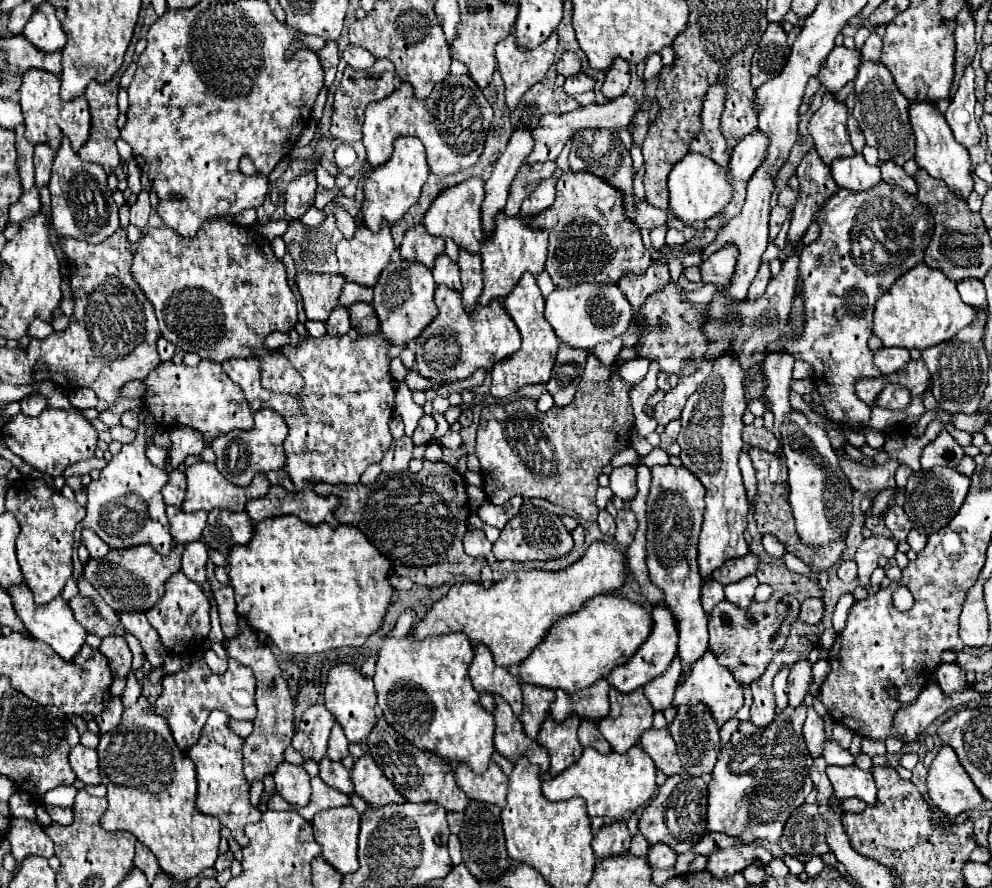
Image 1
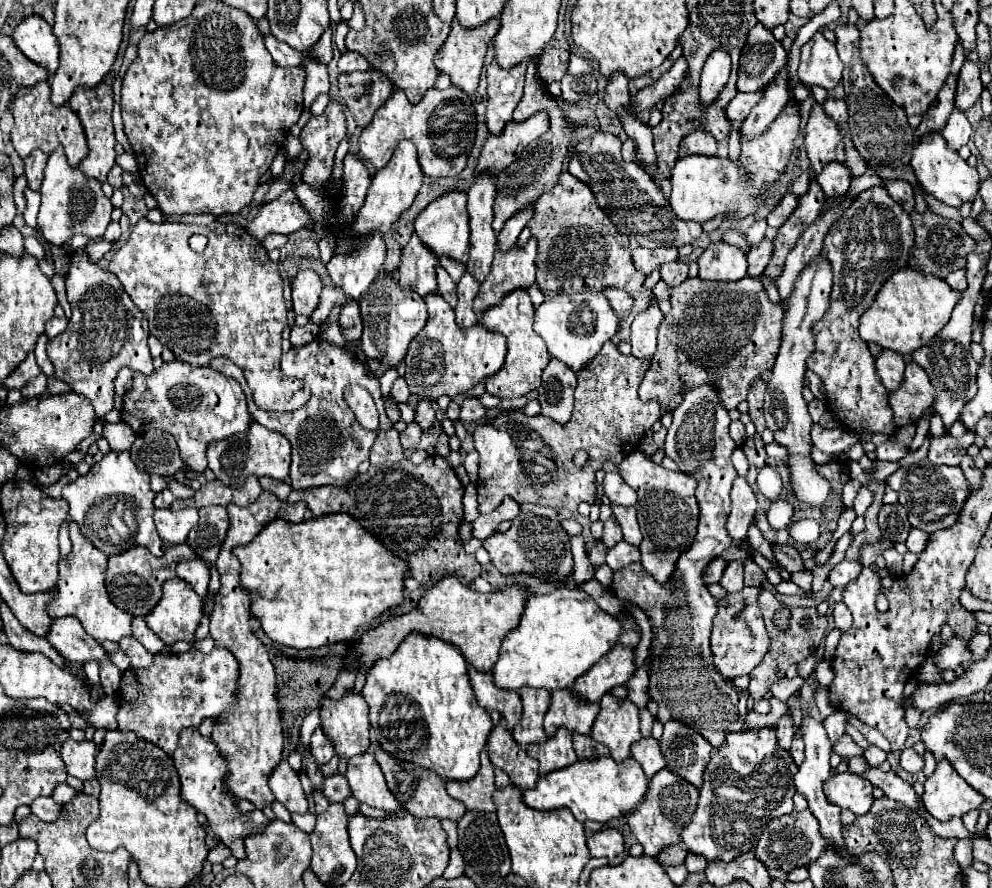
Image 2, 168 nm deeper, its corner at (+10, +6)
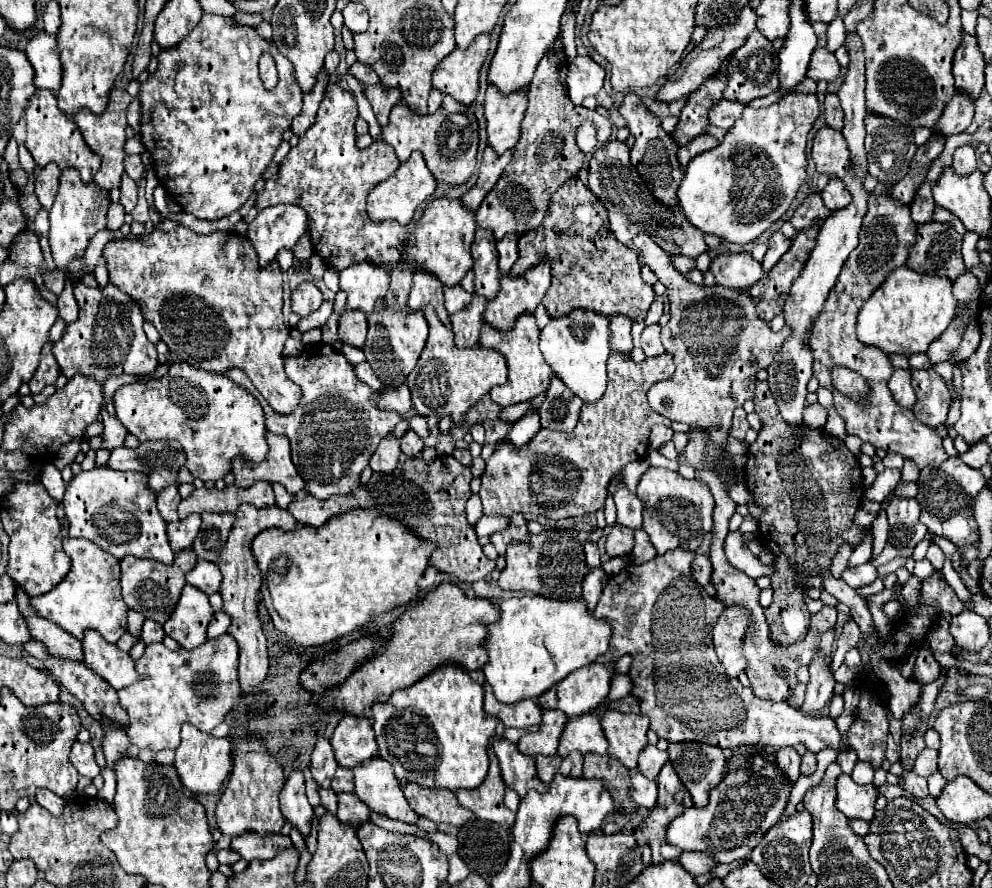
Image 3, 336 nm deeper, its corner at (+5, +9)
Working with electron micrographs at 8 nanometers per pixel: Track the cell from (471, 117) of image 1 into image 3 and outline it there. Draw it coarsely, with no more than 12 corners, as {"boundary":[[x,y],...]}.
{"boundary":[[444,96],[436,114],[404,102],[380,140],[400,162],[424,154],[438,182],[464,184],[476,166],[478,120]]}

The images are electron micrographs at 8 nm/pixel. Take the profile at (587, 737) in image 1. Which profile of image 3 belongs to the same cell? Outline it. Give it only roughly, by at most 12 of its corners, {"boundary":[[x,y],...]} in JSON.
{"boundary":[[584,754],[586,778],[604,778],[618,812],[632,812],[628,768],[608,754]]}

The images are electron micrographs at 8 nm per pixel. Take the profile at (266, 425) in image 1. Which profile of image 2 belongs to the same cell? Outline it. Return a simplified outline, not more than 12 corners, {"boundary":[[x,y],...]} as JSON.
{"boundary":[[253,421],[211,443],[209,469],[231,489],[249,475],[287,481],[291,443]]}

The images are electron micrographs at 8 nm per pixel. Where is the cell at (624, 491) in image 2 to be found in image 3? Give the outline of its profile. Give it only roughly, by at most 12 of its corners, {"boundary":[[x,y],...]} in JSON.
{"boundary":[[624,482],[614,492],[618,524],[642,526],[644,502]]}

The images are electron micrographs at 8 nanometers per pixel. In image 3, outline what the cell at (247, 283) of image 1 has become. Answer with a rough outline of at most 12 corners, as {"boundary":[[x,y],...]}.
{"boundary":[[186,226],[104,248],[172,354],[300,406],[282,270]]}

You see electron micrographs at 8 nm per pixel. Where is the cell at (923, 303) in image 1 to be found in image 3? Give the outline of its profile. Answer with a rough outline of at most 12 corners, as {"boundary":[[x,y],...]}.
{"boundary":[[892,270],[858,314],[886,354],[926,352],[948,328],[952,280]]}

